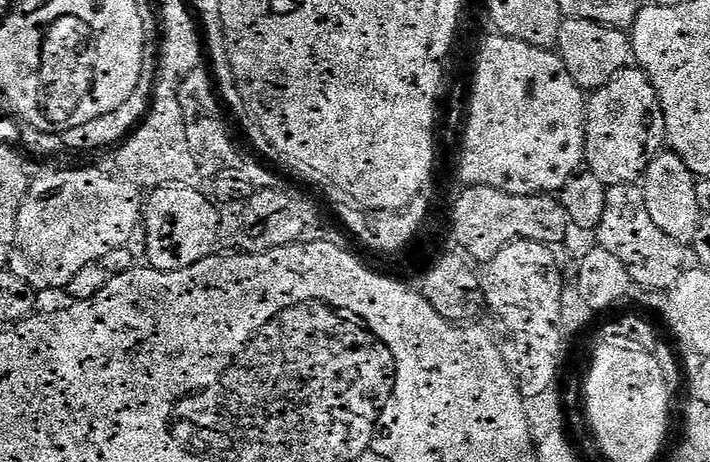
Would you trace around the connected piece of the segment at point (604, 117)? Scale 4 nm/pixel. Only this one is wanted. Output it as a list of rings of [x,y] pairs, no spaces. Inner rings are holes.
[[[639,66],[624,68],[587,97],[584,164],[606,185],[634,184],[666,144],[666,122],[658,94]]]

